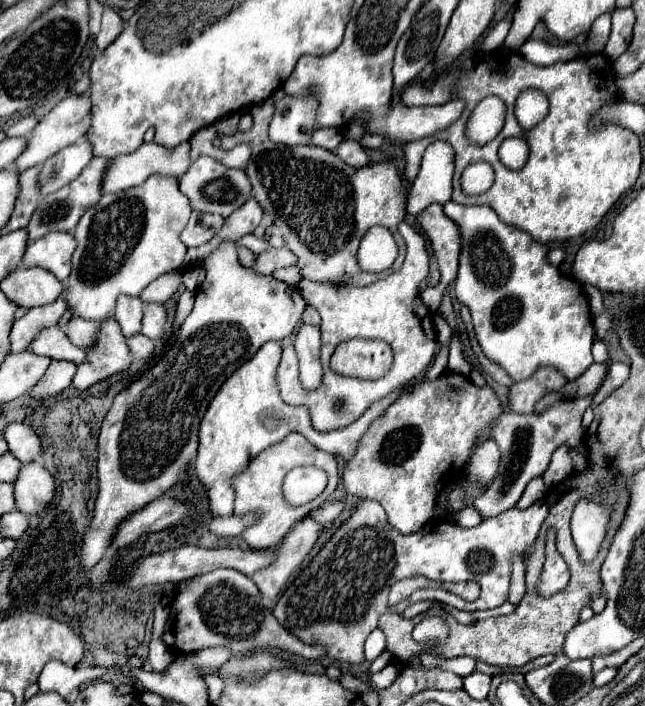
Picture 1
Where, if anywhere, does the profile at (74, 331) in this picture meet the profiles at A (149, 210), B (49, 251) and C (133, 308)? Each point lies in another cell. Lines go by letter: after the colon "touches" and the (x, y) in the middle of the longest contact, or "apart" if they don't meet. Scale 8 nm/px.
A: touches (86, 319)
B: apart
C: apart

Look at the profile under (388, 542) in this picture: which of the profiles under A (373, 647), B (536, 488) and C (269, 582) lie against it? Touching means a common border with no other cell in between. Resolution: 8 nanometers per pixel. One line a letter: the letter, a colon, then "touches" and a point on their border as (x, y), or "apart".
A: touches (364, 645)
B: touches (531, 504)
C: touches (277, 598)

